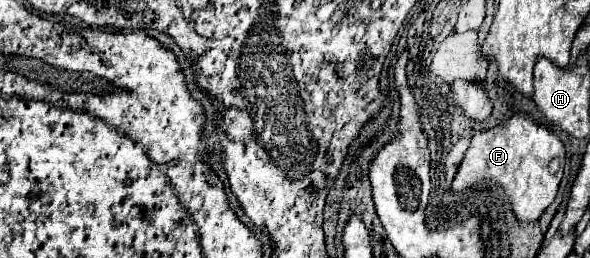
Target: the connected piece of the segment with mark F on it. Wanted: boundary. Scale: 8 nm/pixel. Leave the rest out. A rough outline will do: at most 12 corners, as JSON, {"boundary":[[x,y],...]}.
{"boundary":[[530,116],[478,132],[452,194],[492,180],[532,224],[558,192],[565,148]]}

